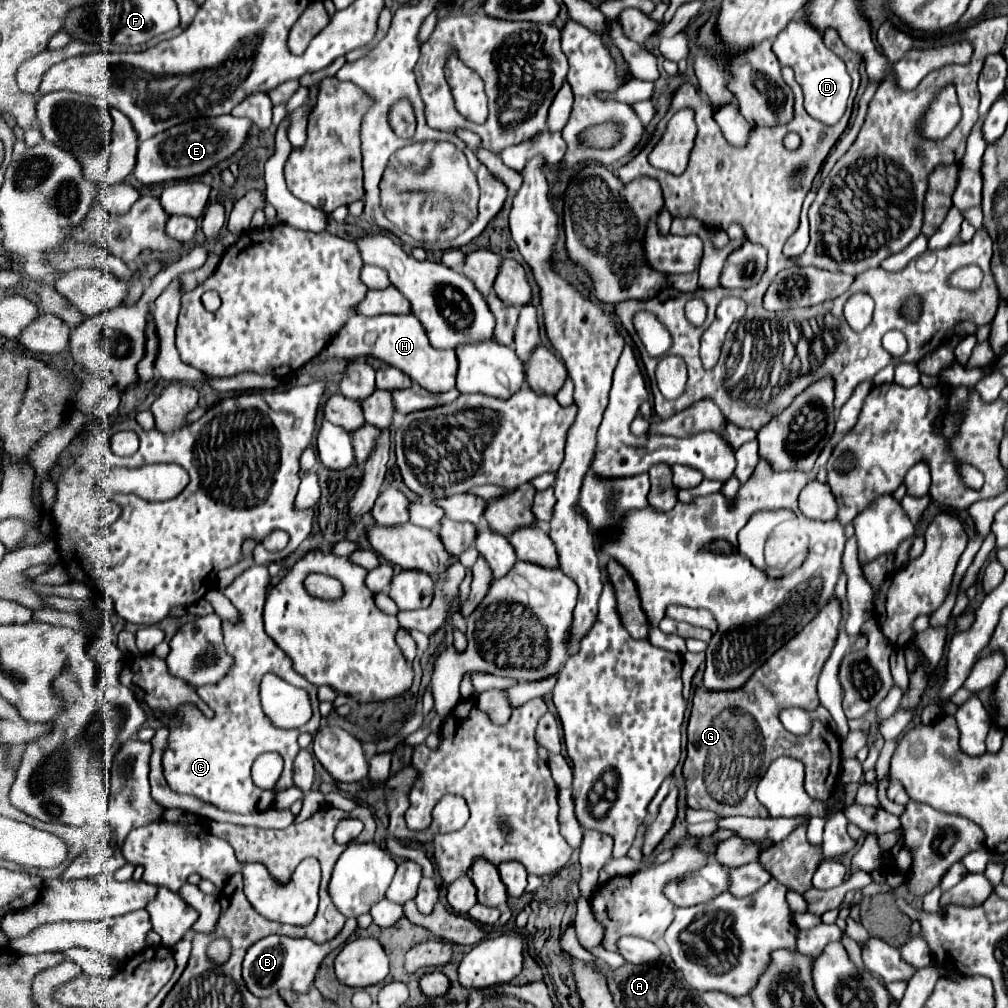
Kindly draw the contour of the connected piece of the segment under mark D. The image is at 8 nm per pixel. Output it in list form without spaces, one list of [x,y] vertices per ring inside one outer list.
[[[796,14],[794,20],[778,34],[776,42],[772,44],[772,50],[782,66],[790,66],[794,70],[796,82],[804,90],[806,112],[812,118],[820,120],[822,124],[828,124],[828,126],[836,124],[846,110],[846,100],[850,96],[852,80],[846,72],[844,62],[824,46],[822,36],[816,34],[816,30],[812,30],[810,26],[804,26],[804,22],[800,22],[800,16]]]

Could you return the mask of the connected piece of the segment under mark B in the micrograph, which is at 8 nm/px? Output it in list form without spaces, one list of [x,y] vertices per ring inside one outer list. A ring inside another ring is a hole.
[[[348,918],[344,928],[340,930],[340,934],[324,944],[316,944],[312,940],[302,940],[302,938],[288,938],[288,936],[280,936],[280,934],[272,934],[260,942],[256,942],[244,958],[244,966],[242,966],[242,976],[244,982],[248,986],[248,990],[258,996],[258,998],[268,998],[272,994],[278,994],[280,990],[288,988],[294,990],[298,994],[304,994],[312,988],[316,972],[322,964],[322,960],[340,944],[344,944],[348,940],[348,936],[358,928],[356,918]]]

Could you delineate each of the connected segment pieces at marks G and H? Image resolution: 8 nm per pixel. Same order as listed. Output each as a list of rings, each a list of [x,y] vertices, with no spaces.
[[[838,600],[828,602],[828,606],[800,634],[796,634],[790,642],[786,642],[778,652],[772,654],[756,670],[756,674],[750,676],[750,680],[744,686],[736,690],[706,690],[704,686],[696,688],[694,706],[688,722],[688,756],[682,768],[682,774],[686,780],[688,808],[712,810],[720,816],[736,816],[736,814],[760,816],[760,818],[768,816],[768,810],[756,798],[756,786],[758,786],[758,780],[768,770],[768,764],[772,764],[774,758],[780,758],[780,756],[802,760],[806,768],[806,794],[812,800],[828,800],[832,796],[838,784],[840,762],[842,762],[838,736],[830,728],[826,728],[820,720],[814,720],[812,730],[806,736],[794,736],[782,726],[778,716],[784,708],[796,706],[804,710],[816,710],[816,706],[820,704],[816,694],[816,682],[824,662],[828,660],[834,648],[840,620],[842,620],[840,602]]]
[[[382,314],[382,316],[374,316],[374,318],[352,316],[352,318],[348,318],[346,326],[322,350],[324,360],[328,360],[328,358],[356,358],[356,356],[368,356],[368,354],[402,370],[414,382],[418,382],[424,390],[430,390],[432,394],[448,392],[456,386],[456,372],[458,372],[456,352],[434,348],[428,340],[420,320],[412,314],[408,314],[408,316]]]

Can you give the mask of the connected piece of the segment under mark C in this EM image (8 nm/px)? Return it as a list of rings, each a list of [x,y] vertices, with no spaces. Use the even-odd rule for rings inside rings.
[[[250,566],[224,590],[224,596],[240,610],[242,622],[224,622],[224,644],[228,644],[228,652],[236,660],[232,666],[232,674],[228,674],[228,678],[224,678],[224,682],[218,682],[216,686],[202,686],[198,690],[198,694],[204,696],[204,702],[214,708],[214,718],[204,718],[198,708],[191,704],[184,704],[174,716],[162,716],[156,710],[156,716],[162,718],[170,728],[170,744],[164,754],[164,776],[168,780],[168,786],[178,794],[190,794],[206,804],[216,806],[218,810],[236,814],[252,814],[256,810],[268,810],[274,806],[276,792],[286,790],[294,784],[292,762],[300,750],[300,732],[314,734],[320,728],[318,686],[306,682],[306,678],[292,668],[292,660],[288,658],[288,654],[284,654],[284,650],[280,650],[264,632],[262,608],[268,582],[270,576],[266,566]],[[266,672],[274,672],[282,680],[308,690],[312,700],[312,718],[306,726],[302,726],[302,730],[276,728],[270,718],[266,718],[260,704],[260,680]],[[264,752],[278,752],[284,758],[284,770],[272,790],[254,786],[250,776],[252,762]]]

